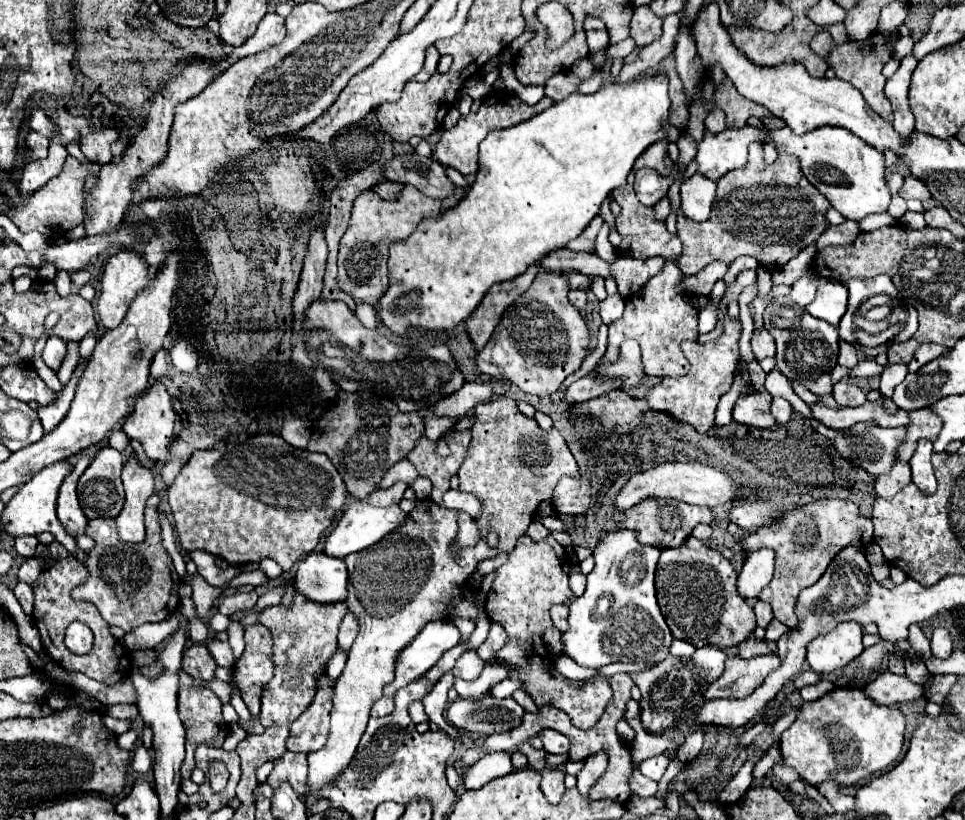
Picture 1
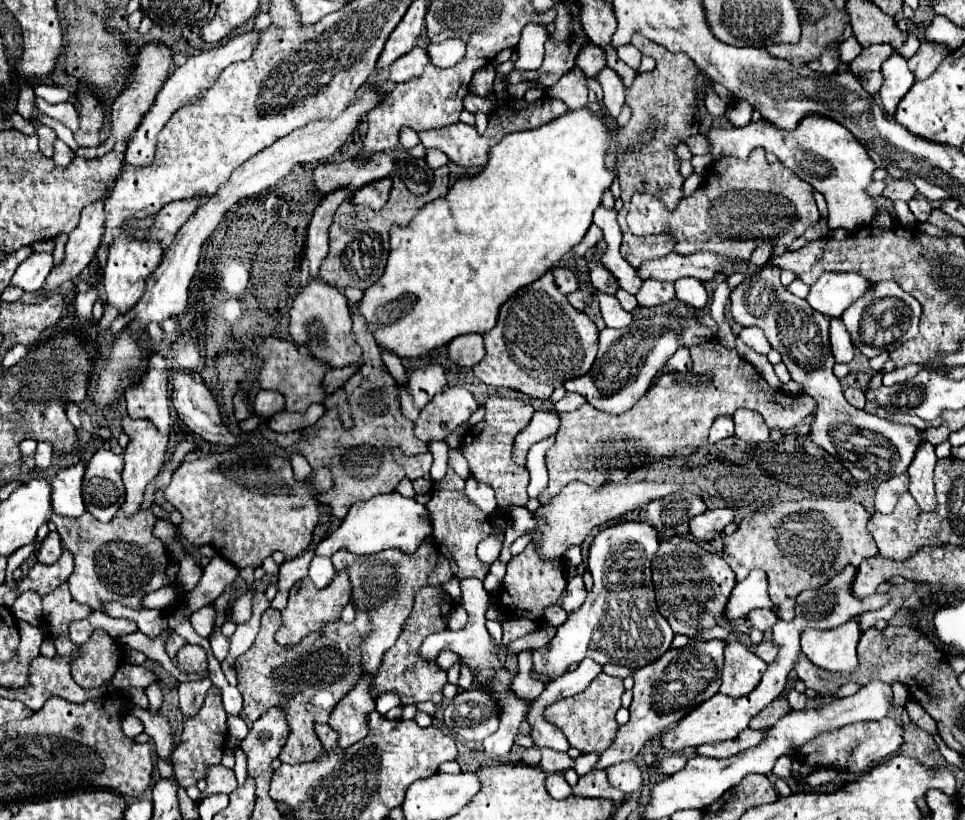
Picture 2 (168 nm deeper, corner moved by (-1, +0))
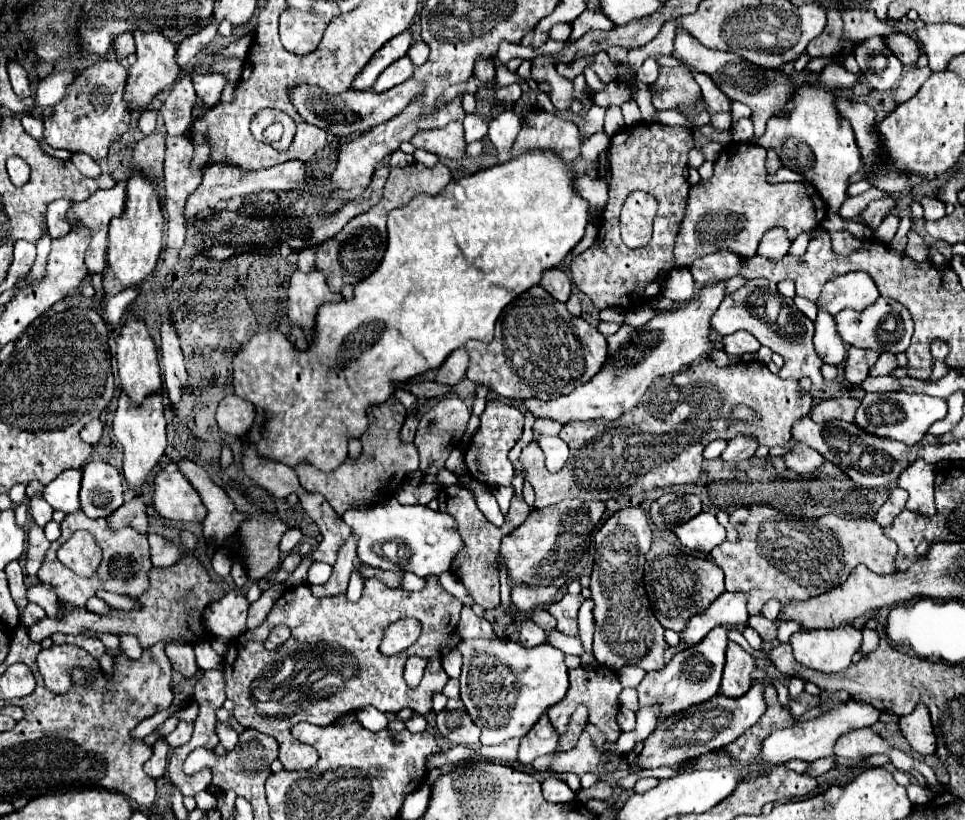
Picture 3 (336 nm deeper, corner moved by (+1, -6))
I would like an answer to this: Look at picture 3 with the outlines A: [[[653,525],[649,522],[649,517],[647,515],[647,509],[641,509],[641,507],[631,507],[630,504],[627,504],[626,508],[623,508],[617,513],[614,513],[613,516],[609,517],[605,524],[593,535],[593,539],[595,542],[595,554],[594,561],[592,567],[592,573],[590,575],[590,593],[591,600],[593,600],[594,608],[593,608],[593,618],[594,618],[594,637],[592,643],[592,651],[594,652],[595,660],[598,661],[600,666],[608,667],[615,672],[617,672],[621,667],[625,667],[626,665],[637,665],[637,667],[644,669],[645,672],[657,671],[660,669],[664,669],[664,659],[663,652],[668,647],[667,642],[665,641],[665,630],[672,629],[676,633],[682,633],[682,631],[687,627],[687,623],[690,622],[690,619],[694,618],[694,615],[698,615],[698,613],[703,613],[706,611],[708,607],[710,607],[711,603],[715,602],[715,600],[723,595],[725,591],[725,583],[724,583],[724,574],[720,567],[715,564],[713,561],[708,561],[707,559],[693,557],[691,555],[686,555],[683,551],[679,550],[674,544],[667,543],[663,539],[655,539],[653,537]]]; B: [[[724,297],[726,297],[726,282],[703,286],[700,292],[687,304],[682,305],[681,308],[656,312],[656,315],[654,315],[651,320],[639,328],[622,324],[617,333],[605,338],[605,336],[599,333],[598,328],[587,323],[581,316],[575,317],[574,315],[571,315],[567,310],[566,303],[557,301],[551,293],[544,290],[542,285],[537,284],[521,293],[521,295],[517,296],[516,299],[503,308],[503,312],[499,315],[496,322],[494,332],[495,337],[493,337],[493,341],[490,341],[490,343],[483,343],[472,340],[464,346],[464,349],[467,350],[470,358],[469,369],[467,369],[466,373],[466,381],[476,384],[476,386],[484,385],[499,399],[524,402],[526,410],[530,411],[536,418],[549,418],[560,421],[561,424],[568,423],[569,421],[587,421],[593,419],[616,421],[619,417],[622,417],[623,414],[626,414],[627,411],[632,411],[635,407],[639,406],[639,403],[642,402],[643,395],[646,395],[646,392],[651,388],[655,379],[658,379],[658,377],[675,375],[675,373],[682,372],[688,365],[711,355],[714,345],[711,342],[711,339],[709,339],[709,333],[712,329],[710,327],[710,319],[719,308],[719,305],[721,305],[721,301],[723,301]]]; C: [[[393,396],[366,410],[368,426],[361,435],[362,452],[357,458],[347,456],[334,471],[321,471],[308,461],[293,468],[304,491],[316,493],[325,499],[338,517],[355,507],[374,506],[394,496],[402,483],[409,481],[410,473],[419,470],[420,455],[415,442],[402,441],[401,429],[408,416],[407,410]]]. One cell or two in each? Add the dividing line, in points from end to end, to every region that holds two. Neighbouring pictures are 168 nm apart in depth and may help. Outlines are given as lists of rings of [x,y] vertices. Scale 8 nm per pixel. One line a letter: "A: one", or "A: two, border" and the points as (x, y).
A: two, border (655, 539), (645, 553), (643, 581), (652, 613), (665, 629)
B: two, border (606, 338), (607, 352), (604, 363), (586, 382), (549, 400), (528, 398), (524, 402)
C: one

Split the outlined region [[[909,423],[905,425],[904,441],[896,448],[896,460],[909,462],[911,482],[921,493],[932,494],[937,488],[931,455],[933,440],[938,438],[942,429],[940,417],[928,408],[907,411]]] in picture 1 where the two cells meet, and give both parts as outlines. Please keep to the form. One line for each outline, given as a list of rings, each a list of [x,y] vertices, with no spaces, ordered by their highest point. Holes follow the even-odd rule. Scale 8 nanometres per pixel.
[[[928,408],[907,411],[909,423],[905,425],[904,441],[896,448],[896,460],[910,462],[918,444],[918,440],[933,441],[938,438],[942,429],[940,417]]]
[[[918,440],[914,455],[910,459],[911,482],[914,482],[921,493],[932,494],[937,488],[937,479],[934,476],[931,455],[933,441]]]

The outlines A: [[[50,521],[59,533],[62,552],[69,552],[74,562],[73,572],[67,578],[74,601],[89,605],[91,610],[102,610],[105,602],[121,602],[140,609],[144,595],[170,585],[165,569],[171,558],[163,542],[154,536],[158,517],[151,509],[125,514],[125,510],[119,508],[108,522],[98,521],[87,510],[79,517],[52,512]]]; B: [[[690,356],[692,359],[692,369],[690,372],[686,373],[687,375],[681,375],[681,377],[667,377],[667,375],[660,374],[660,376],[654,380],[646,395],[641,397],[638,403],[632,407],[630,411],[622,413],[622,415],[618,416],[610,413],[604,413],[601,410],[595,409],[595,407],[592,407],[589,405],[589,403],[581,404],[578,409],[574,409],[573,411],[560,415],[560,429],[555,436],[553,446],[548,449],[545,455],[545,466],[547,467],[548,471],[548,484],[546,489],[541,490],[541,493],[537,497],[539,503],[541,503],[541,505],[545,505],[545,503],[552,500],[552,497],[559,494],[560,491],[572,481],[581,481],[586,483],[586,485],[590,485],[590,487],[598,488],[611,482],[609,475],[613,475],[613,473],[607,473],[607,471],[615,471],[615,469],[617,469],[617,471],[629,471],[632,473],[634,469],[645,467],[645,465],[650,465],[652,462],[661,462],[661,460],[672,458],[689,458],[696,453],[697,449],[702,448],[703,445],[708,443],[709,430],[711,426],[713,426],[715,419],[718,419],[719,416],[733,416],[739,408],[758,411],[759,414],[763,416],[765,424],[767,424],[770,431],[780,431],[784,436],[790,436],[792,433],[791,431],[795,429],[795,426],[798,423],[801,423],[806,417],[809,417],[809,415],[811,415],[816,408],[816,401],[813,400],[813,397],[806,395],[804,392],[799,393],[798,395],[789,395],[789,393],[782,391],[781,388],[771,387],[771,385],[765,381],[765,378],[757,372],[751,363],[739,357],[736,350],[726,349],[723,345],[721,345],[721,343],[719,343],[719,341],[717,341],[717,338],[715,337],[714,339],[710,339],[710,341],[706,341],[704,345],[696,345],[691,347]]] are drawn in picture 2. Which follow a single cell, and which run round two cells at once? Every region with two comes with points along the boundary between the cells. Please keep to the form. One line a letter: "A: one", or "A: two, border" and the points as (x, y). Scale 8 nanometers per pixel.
A: one
B: one

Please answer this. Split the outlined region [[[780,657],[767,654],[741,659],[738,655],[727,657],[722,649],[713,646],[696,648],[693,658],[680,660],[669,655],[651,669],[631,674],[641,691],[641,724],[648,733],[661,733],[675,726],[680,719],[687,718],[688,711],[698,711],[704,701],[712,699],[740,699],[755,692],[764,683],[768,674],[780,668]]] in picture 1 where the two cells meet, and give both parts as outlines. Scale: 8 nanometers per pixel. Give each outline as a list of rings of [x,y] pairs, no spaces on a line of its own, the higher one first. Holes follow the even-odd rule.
[[[713,646],[696,648],[693,658],[680,660],[669,655],[660,663],[653,665],[651,669],[641,673],[631,674],[632,680],[641,691],[640,700],[641,724],[648,733],[661,733],[667,728],[675,726],[680,719],[687,718],[688,711],[698,711],[704,704],[703,694],[708,685],[719,679],[725,670],[727,661],[726,653],[722,649]]]
[[[767,654],[741,659],[738,655],[727,657],[722,676],[708,685],[703,700],[740,699],[755,692],[764,683],[768,674],[780,668],[780,657]]]

